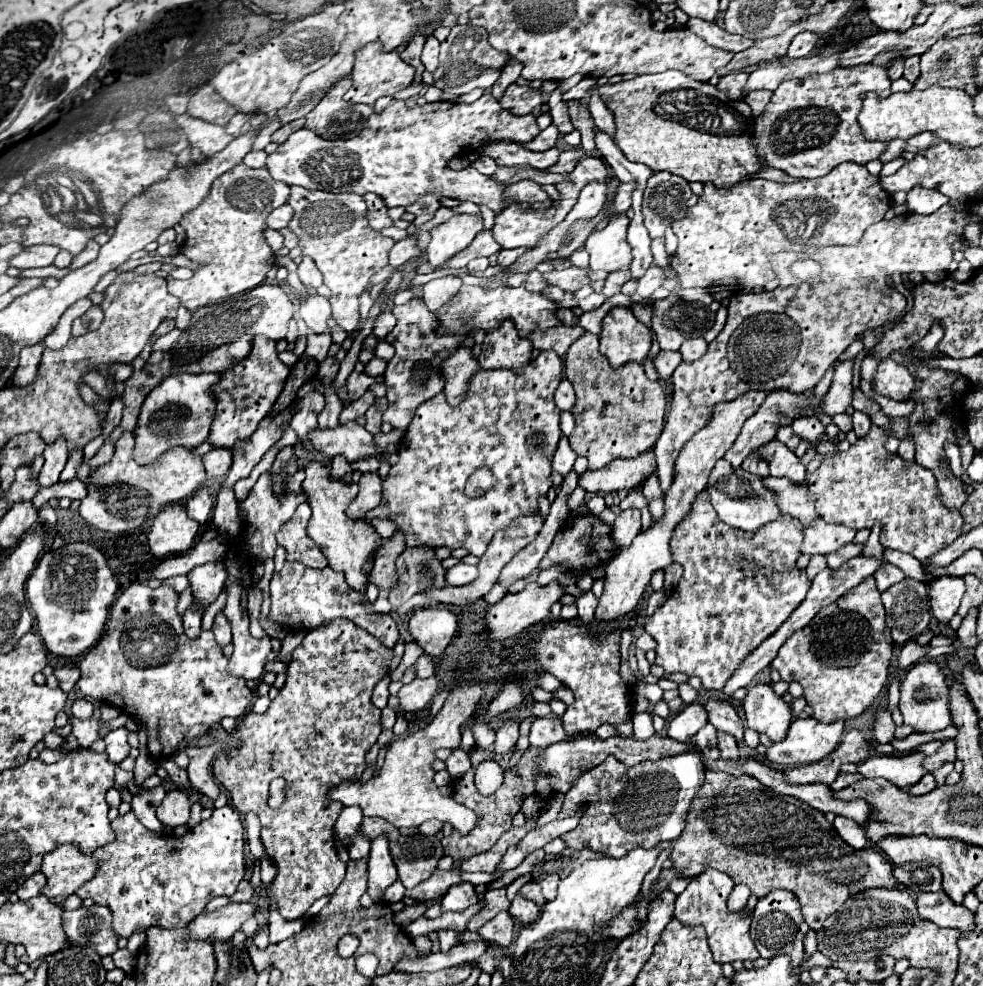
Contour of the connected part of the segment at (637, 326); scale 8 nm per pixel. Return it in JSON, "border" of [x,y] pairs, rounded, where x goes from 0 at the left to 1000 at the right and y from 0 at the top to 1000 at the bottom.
{"border":[[[628,310],[613,323],[609,345],[609,357],[624,373],[630,373],[642,365],[654,369],[662,353],[662,335],[644,320],[642,312]]]}

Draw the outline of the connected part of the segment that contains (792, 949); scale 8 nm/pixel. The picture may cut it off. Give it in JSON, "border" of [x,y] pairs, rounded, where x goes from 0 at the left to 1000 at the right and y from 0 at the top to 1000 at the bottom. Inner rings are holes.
{"border":[[[786,903],[778,911],[772,911],[768,923],[766,923],[766,935],[764,935],[764,951],[776,972],[788,972],[790,968],[799,968],[805,972],[807,980],[813,980],[819,974],[817,966],[817,949],[821,947],[823,939],[819,939],[819,933],[815,929],[815,919],[803,903]]]}

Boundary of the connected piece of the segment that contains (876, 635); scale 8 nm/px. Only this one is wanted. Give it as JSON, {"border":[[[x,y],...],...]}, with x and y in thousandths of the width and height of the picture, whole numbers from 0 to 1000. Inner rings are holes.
{"border":[[[880,586],[874,594],[858,602],[851,611],[839,615],[823,635],[811,639],[795,657],[790,667],[784,671],[799,692],[813,692],[817,696],[817,706],[821,714],[829,720],[827,728],[845,734],[849,730],[862,730],[874,726],[902,694],[902,677],[908,665],[908,647],[900,633],[900,619],[896,613],[896,602],[890,594],[890,586]]]}

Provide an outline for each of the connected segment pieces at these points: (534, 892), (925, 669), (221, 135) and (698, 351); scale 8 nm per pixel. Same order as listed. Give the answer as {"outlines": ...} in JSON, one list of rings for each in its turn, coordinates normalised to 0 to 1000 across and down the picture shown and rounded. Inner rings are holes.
{"outlines":[[[[546,895],[534,897],[534,899],[528,903],[528,907],[534,909],[534,911],[538,911],[538,913],[542,913],[542,915],[546,915],[548,919],[554,917],[554,911],[552,911],[552,907],[550,907],[550,899],[548,899]]],[[[935,671],[923,682],[923,686],[917,692],[915,720],[921,728],[921,734],[929,736],[933,742],[953,742],[967,734],[965,692],[951,671]]],[[[192,116],[178,118],[178,124],[190,136],[192,146],[200,148],[209,158],[227,152],[237,142],[237,138],[233,138],[229,134],[229,130],[225,130],[221,126],[213,126],[209,122],[200,122],[200,120],[192,118]]],[[[707,343],[707,345],[699,345],[693,351],[693,361],[697,367],[707,367],[711,365],[717,357],[719,357],[719,347],[715,343]]]]}

